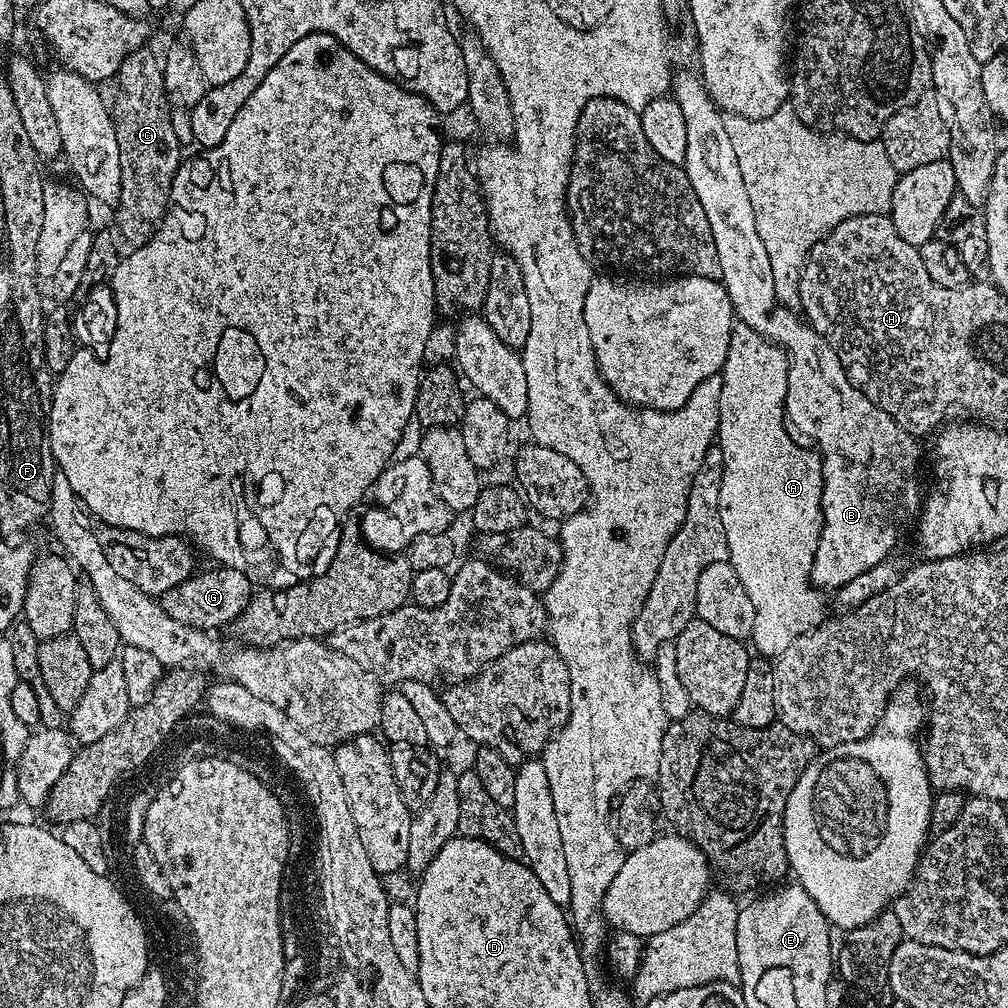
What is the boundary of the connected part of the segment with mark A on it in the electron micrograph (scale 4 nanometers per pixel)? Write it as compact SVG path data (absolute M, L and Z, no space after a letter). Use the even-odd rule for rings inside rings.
M739 322L733 323L732 333L730 334L729 353L722 371L719 373L722 382L721 394L721 414L720 430L718 433L718 448L720 444L720 456L724 459L724 465L719 469L722 474L720 483L720 513L722 514L722 530L726 530L726 546L728 547L728 563L731 564L734 574L738 574L738 582L746 586L746 594L750 594L750 602L754 602L754 630L750 637L751 643L754 642L755 648L761 657L775 660L783 651L794 642L795 638L801 634L809 632L812 628L824 622L824 600L821 589L812 585L812 563L816 557L816 547L820 541L820 527L824 524L822 514L822 486L824 485L824 475L822 474L821 458L819 453L812 449L800 448L792 438L793 433L786 423L786 409L784 399L788 393L788 354L779 344L773 344L758 330L754 330L746 324Z

